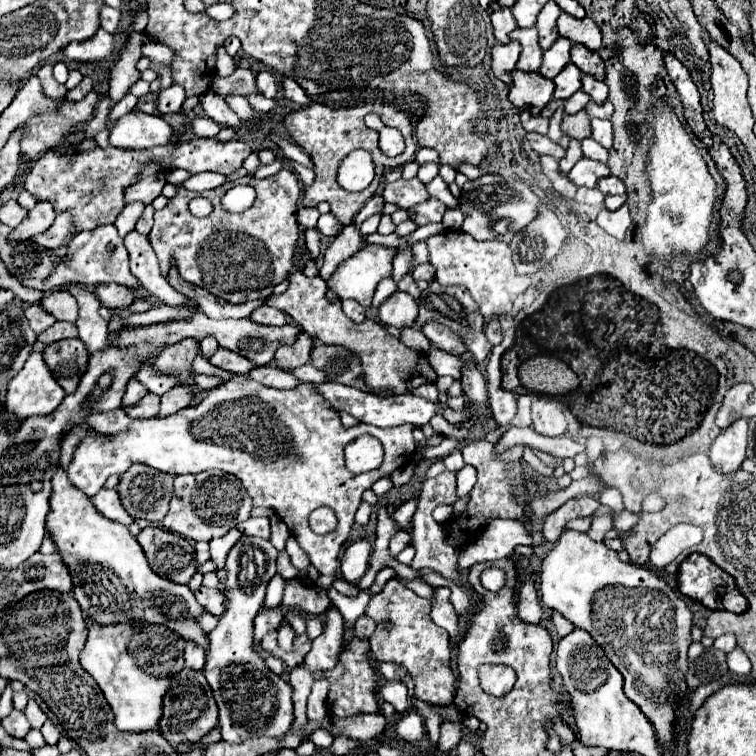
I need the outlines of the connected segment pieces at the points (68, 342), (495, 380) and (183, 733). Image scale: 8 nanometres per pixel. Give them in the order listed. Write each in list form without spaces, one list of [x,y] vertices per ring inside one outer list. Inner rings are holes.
[[[62,339],[58,343],[46,345],[42,349],[42,357],[46,359],[46,365],[58,385],[66,393],[74,391],[78,379],[82,377],[82,371],[86,371],[88,351],[84,343],[80,339]]]
[[[504,339],[500,345],[496,345],[490,353],[490,363],[486,367],[488,371],[488,397],[490,397],[490,411],[498,425],[510,425],[512,417],[516,415],[516,395],[510,391],[504,391],[500,387],[500,357],[508,349],[508,339]]]
[[[184,667],[170,681],[170,691],[164,699],[164,715],[162,715],[162,735],[170,745],[178,745],[182,741],[198,743],[204,735],[218,727],[218,707],[214,701],[214,693],[202,671],[192,671]]]

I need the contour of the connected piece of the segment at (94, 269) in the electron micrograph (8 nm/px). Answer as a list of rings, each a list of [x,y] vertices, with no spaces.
[[[102,225],[96,227],[92,231],[80,231],[70,243],[68,243],[68,251],[66,255],[54,265],[54,271],[50,277],[46,277],[44,281],[36,281],[36,279],[22,279],[22,285],[38,289],[38,291],[52,291],[56,287],[64,287],[64,285],[72,285],[72,283],[82,283],[82,285],[102,285],[102,283],[118,283],[118,285],[134,285],[138,287],[138,281],[134,279],[134,275],[128,269],[128,251],[122,243],[122,237],[118,235],[118,229],[114,225]]]

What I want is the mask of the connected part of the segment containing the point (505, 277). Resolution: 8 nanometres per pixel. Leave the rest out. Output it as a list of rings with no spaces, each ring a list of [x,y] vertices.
[[[444,231],[426,239],[426,243],[430,263],[436,269],[436,281],[440,285],[464,285],[480,305],[480,313],[486,319],[510,313],[514,299],[530,287],[530,277],[516,273],[512,251],[502,241],[476,241],[464,231]]]

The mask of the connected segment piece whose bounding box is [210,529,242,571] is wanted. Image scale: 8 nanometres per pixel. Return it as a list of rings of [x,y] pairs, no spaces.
[[[234,529],[234,531],[228,531],[226,537],[218,537],[218,539],[210,541],[210,561],[216,563],[216,571],[220,571],[224,567],[228,549],[230,549],[230,545],[236,543],[238,537],[242,537],[242,533],[238,529]]]

